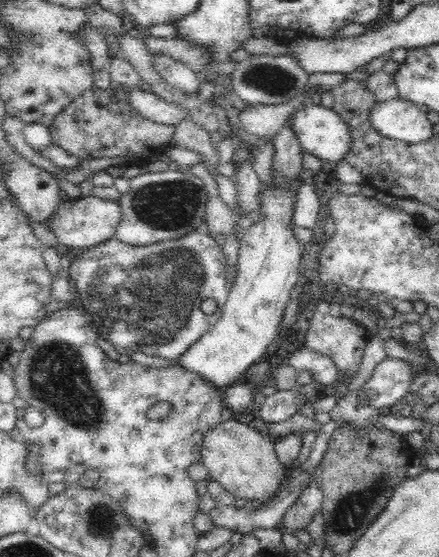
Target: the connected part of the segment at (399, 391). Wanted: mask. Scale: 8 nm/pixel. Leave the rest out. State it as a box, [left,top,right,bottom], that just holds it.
[356,359,414,409]

